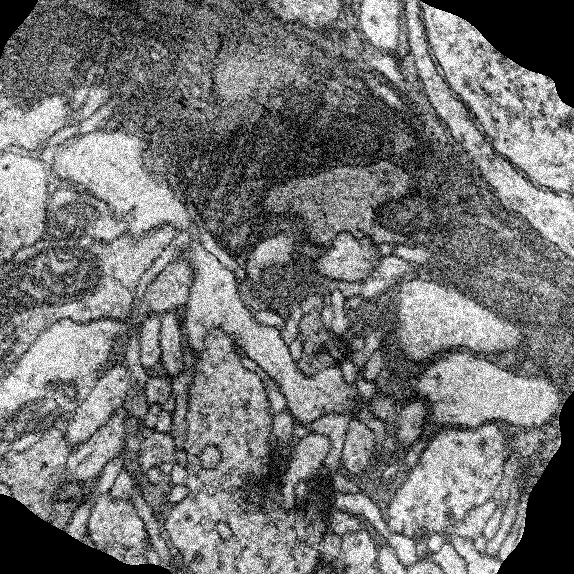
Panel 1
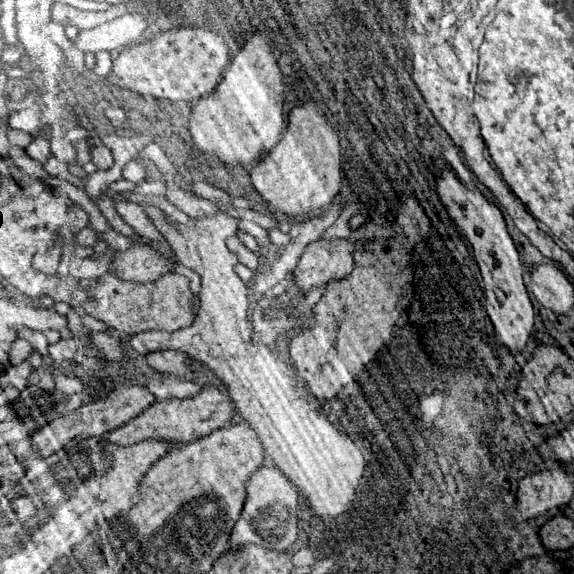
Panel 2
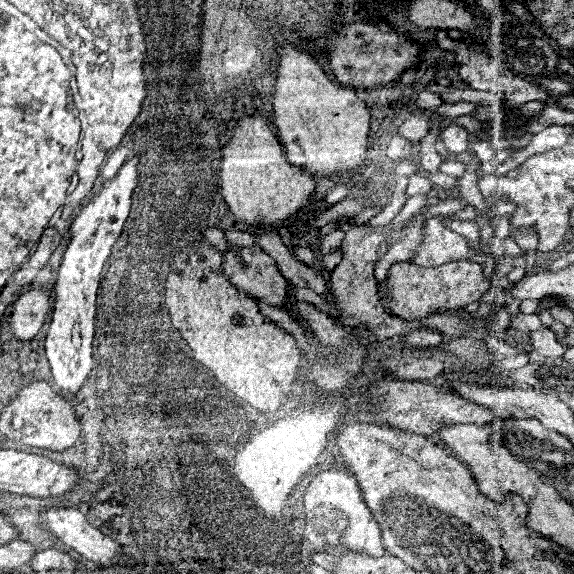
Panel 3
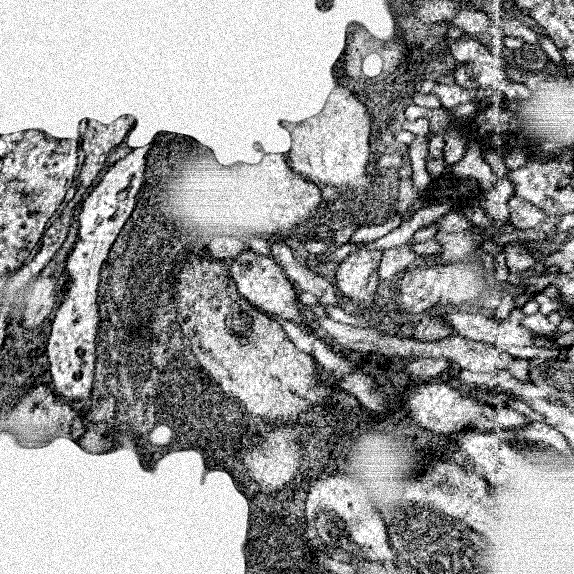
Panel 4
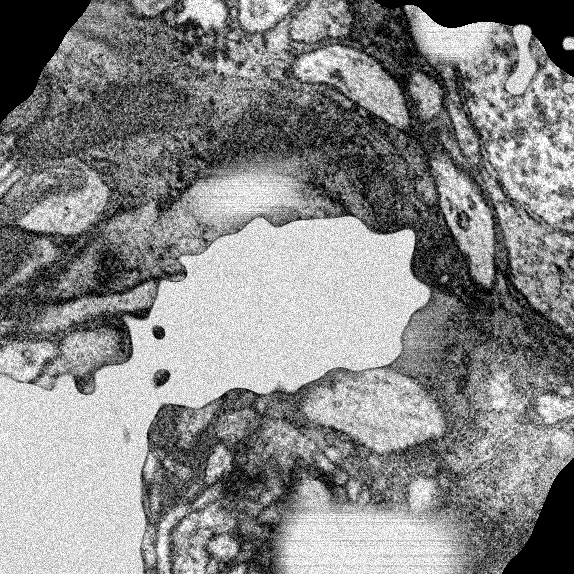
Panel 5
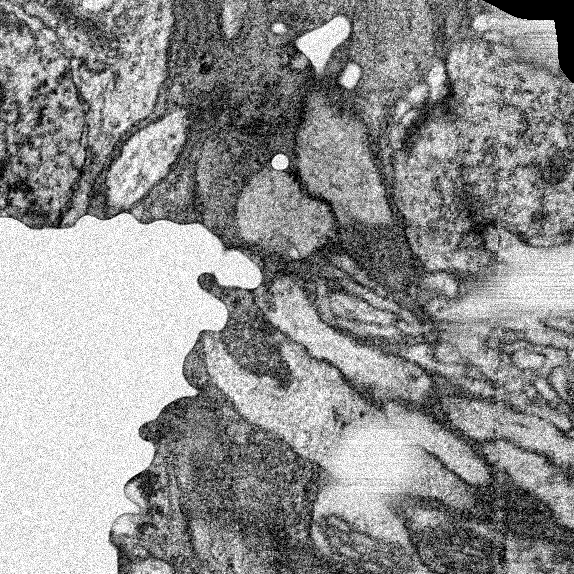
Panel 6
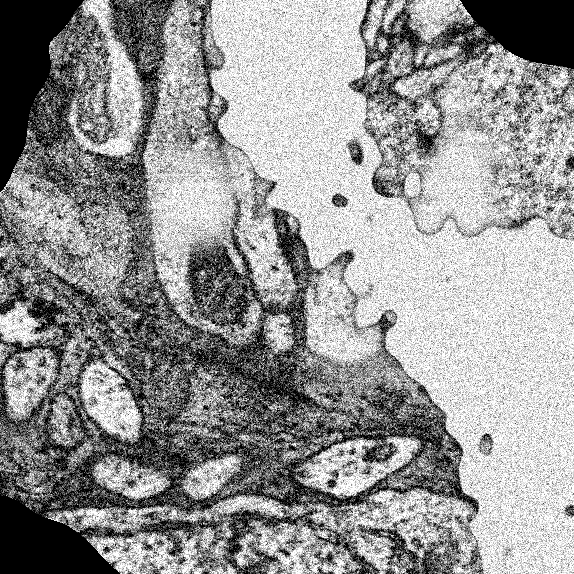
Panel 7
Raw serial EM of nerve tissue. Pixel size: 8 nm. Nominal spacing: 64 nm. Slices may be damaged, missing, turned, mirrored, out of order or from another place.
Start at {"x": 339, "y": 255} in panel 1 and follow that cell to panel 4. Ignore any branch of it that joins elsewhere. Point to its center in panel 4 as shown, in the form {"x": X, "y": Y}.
{"x": 258, "y": 278}

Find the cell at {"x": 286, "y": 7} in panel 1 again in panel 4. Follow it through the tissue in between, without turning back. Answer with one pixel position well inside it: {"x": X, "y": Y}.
{"x": 41, "y": 417}

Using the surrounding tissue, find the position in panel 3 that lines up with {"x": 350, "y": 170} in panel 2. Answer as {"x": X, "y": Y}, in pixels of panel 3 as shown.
{"x": 209, "y": 179}

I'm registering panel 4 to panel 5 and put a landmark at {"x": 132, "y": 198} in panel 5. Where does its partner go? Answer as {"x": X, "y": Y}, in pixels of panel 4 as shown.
{"x": 307, "y": 465}

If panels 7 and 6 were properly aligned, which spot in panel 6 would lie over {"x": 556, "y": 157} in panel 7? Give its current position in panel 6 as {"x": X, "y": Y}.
{"x": 529, "y": 110}

